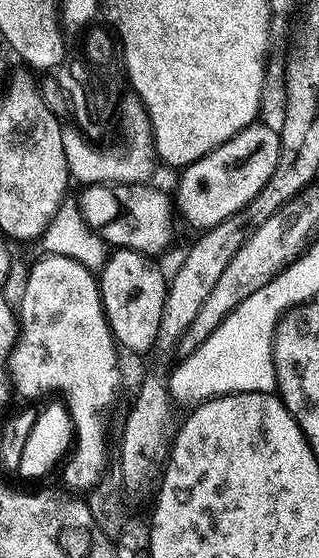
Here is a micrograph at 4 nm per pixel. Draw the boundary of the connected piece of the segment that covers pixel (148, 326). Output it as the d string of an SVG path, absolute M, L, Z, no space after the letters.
M119 248L112 256L110 253L102 268L98 269L97 283L111 335L129 351L147 354L154 348L158 337L168 283L158 267L152 262L150 264L141 253L133 248Z

